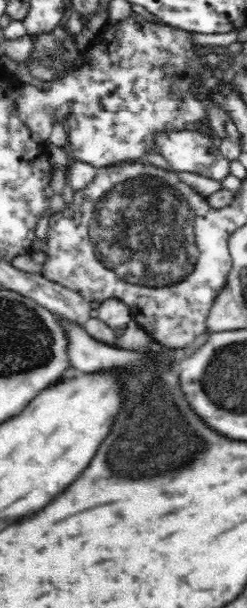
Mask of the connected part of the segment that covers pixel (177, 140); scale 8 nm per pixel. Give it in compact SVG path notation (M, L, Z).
M198 130L168 131L159 134L157 141L157 153L177 173L190 172L220 182L230 175L230 161L212 137L202 136Z

